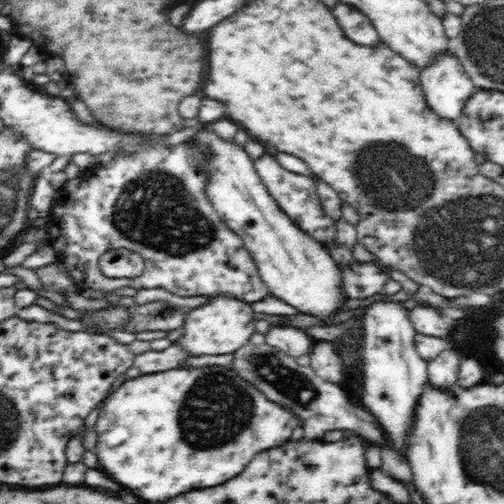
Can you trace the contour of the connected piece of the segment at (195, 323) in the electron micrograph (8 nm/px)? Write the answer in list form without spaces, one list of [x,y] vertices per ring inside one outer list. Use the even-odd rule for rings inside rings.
[[[212,295],[204,305],[193,308],[185,315],[185,323],[180,330],[182,336],[176,341],[190,356],[202,356],[202,354],[228,354],[248,344],[250,337],[256,333],[254,311],[251,303],[236,299],[228,295]]]

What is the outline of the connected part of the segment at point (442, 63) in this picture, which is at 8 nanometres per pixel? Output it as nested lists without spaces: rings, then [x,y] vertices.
[[[452,54],[436,58],[419,72],[426,104],[441,117],[456,122],[462,116],[464,103],[476,91],[476,85]]]

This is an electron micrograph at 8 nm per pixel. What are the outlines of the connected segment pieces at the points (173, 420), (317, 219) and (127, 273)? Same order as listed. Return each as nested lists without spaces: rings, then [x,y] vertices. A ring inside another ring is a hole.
[[[230,366],[226,369],[222,367],[196,367],[186,369],[184,367],[178,367],[168,369],[164,372],[155,372],[145,374],[133,379],[124,381],[118,389],[110,393],[105,398],[100,409],[100,413],[94,430],[100,444],[104,444],[106,448],[112,448],[112,450],[96,450],[98,458],[100,458],[100,464],[102,470],[112,476],[118,484],[126,486],[132,490],[132,494],[144,498],[144,500],[156,500],[156,502],[164,502],[164,500],[170,500],[170,498],[176,498],[184,492],[190,492],[194,488],[208,488],[208,486],[216,486],[216,484],[222,484],[226,480],[230,480],[232,476],[238,476],[244,471],[244,466],[252,462],[252,456],[256,452],[262,452],[263,450],[280,446],[286,441],[290,441],[290,436],[294,432],[294,428],[298,428],[301,425],[301,420],[292,411],[289,411],[287,407],[283,407],[280,403],[270,401],[262,395],[258,388],[254,388],[252,383],[242,380],[240,375],[234,371]]]
[[[264,153],[260,158],[253,160],[256,172],[260,175],[260,179],[265,184],[268,193],[274,197],[274,200],[284,213],[290,217],[302,229],[302,231],[313,236],[318,243],[322,244],[326,250],[336,242],[335,220],[328,217],[322,209],[320,198],[316,194],[316,185],[313,178],[308,176],[290,172],[280,166],[276,157]]]
[[[115,248],[100,256],[100,270],[108,278],[136,277],[146,269],[140,254],[126,248]]]

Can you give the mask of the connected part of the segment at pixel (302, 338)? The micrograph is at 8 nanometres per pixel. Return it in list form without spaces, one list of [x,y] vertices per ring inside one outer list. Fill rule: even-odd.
[[[272,326],[265,339],[270,346],[296,359],[304,354],[310,355],[316,343],[304,330],[290,326]]]

